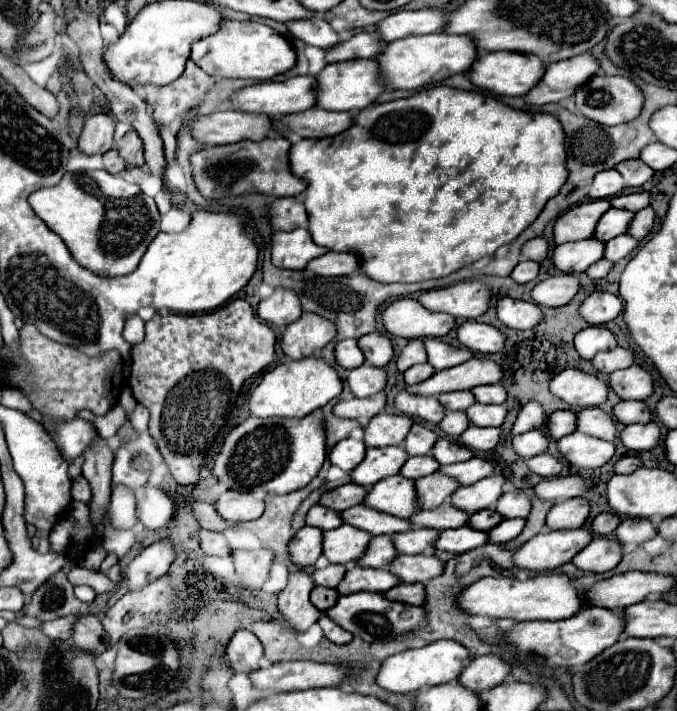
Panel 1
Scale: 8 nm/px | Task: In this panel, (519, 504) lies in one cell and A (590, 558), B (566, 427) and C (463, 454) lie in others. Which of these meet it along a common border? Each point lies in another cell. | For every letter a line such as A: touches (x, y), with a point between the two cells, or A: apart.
A: apart
B: apart
C: apart

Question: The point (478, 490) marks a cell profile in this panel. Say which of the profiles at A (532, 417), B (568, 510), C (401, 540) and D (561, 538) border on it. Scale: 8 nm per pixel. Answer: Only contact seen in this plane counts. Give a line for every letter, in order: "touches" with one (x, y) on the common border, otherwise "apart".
A: apart
B: apart
C: apart
D: apart

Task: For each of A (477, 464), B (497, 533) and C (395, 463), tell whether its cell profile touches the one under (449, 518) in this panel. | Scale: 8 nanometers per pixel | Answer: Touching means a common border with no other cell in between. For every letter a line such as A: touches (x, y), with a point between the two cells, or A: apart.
A: apart
B: apart
C: apart

